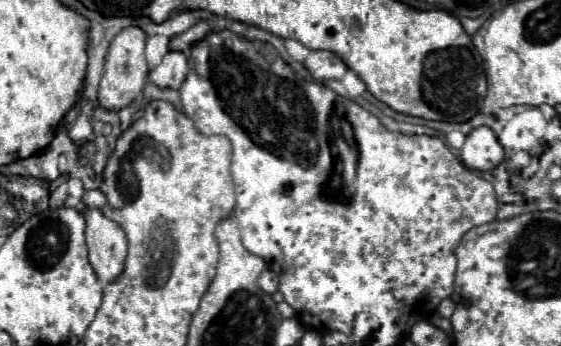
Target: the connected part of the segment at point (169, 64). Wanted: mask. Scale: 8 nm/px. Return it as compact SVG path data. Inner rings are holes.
M169 52L163 62L157 66L155 72L149 74L153 84L159 88L173 88L179 90L183 80L187 78L187 58L181 52Z

